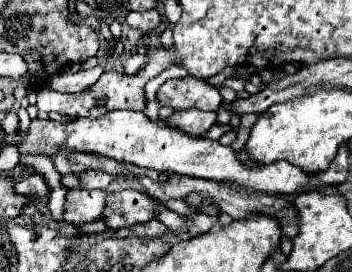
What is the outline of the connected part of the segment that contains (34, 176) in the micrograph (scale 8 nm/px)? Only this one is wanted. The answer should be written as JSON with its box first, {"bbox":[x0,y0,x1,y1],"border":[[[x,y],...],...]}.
{"bbox":[16,172,50,198],"border":[[[32,172],[28,178],[24,178],[22,182],[16,184],[16,192],[32,194],[34,198],[38,198],[38,196],[50,194],[50,186],[44,182],[44,178],[38,172]]]}

